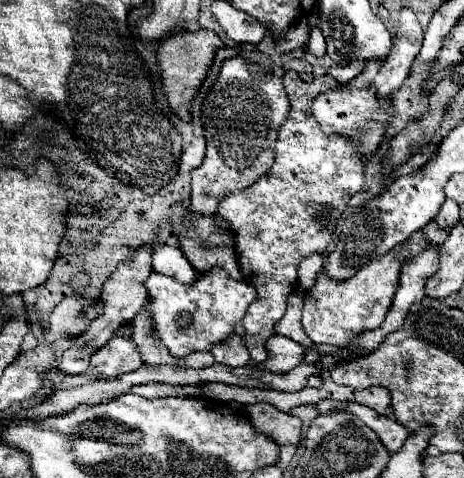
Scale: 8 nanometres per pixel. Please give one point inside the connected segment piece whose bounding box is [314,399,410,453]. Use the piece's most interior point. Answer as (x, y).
(393, 434)

